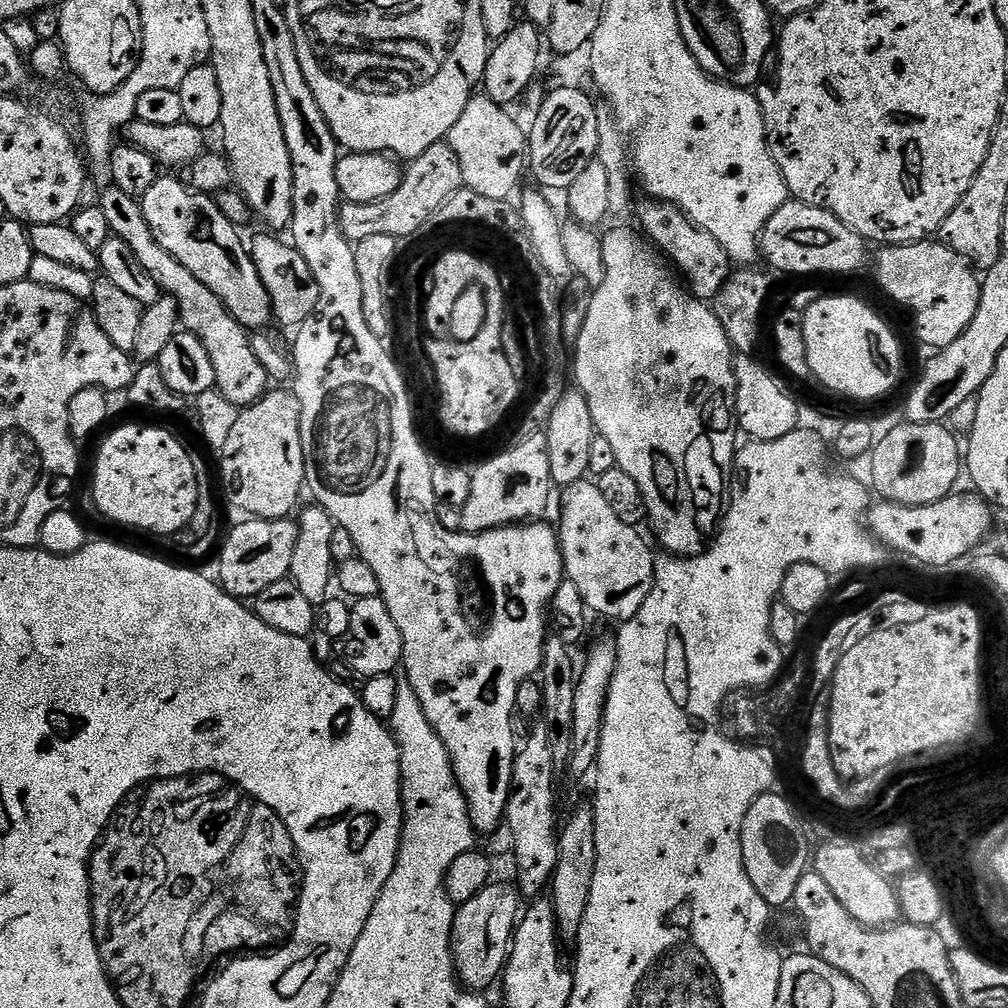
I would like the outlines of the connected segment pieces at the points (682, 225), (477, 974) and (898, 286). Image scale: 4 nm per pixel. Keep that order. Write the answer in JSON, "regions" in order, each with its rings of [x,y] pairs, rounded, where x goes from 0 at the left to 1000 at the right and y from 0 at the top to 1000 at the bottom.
{"regions":[[[[639,196],[639,199],[636,197],[631,202],[631,217],[638,233],[673,267],[674,273],[681,279],[683,289],[692,298],[706,300],[728,269],[727,260],[720,248],[716,248],[712,236],[691,226],[676,206],[650,196]]],[[[486,875],[466,895],[455,898],[448,916],[446,938],[448,954],[452,957],[452,971],[461,981],[473,986],[483,985],[488,975],[497,971],[504,945],[508,939],[508,928],[512,926],[514,910],[518,905],[518,890],[507,876]]],[[[929,236],[912,238],[906,242],[877,244],[870,250],[873,250],[869,254],[869,274],[873,277],[873,286],[883,297],[890,298],[895,305],[905,309],[905,313],[909,316],[910,335],[915,340],[922,341],[925,347],[945,341],[954,331],[954,327],[962,323],[970,308],[974,278],[971,273],[964,271],[965,263]]]]}

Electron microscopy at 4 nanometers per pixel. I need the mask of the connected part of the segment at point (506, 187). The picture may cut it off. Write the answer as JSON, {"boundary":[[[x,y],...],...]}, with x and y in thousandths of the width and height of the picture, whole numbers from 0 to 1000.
{"boundary":[[[473,93],[468,100],[458,109],[458,117],[450,121],[445,129],[442,142],[448,146],[450,153],[454,153],[454,161],[458,165],[458,177],[460,187],[470,192],[478,192],[478,196],[494,196],[503,199],[504,193],[511,188],[522,175],[522,164],[524,163],[524,131],[507,115],[505,108],[499,103],[492,103],[484,95]]]}

